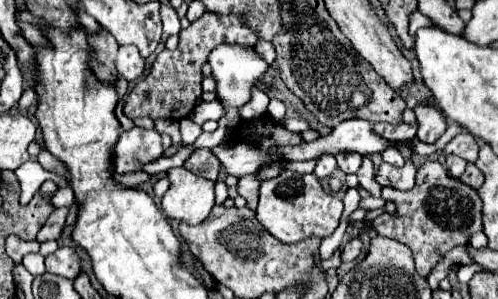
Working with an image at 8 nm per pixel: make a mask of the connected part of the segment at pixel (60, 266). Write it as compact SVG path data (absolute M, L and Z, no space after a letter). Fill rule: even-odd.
M59 247L55 253L45 257L45 267L49 273L75 279L81 273L81 257L73 247Z

